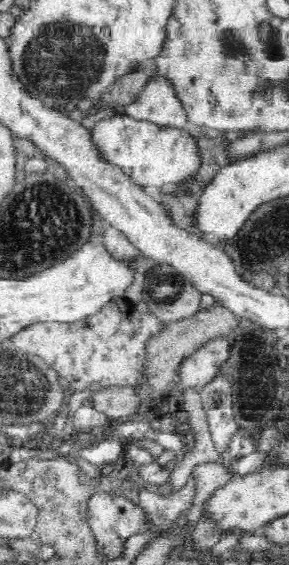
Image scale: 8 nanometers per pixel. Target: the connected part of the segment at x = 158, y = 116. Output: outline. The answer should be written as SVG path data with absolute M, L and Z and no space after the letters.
M157 72L140 90L138 100L123 106L114 106L117 114L127 114L136 120L148 121L159 126L188 128L187 114L181 99L177 97L175 85L169 78Z

